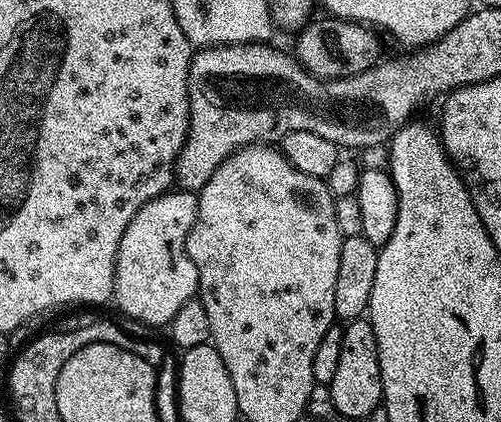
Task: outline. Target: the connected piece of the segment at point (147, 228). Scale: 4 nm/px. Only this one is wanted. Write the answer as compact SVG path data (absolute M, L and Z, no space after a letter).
M170 190L147 202L131 218L127 230L123 230L123 238L119 242L117 261L115 262L115 278L113 279L112 303L122 312L122 317L137 321L141 325L161 324L167 326L175 313L183 306L183 302L197 296L197 267L187 254L187 238L189 231L197 220L197 193L184 190Z

